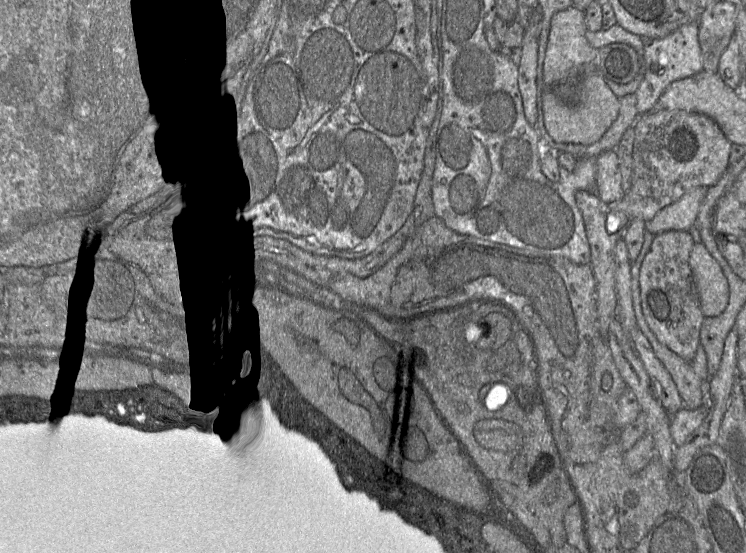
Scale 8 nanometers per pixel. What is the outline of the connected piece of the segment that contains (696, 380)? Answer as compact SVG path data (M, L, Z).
M645 229L643 245L640 250L640 253L638 257L631 263L631 295L632 295L633 309L635 312L638 328L651 344L656 357L660 360L660 362L663 364L663 366L667 369L667 371L671 375L683 399L684 407L693 410L703 405L703 383L705 383L706 380L709 380L709 373L707 369L707 356L703 347L701 345L699 346L696 356L692 361L687 361L683 359L682 357L680 357L679 355L677 355L672 350L670 350L669 348L667 348L658 341L655 334L649 328L641 308L640 285L639 285L640 267L645 255L650 249L654 237L655 234L652 234L650 231Z

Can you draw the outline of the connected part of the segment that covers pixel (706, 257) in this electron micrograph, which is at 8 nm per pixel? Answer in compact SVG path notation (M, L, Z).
M695 243L689 265L704 317L717 317L729 302L729 285L717 261L702 243Z

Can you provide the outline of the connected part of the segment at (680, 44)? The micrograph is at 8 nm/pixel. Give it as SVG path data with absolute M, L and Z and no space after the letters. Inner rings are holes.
M699 21L682 25L661 38L642 37L646 72L635 95L638 113L650 112L666 88L674 81L694 76L704 70L699 44Z

